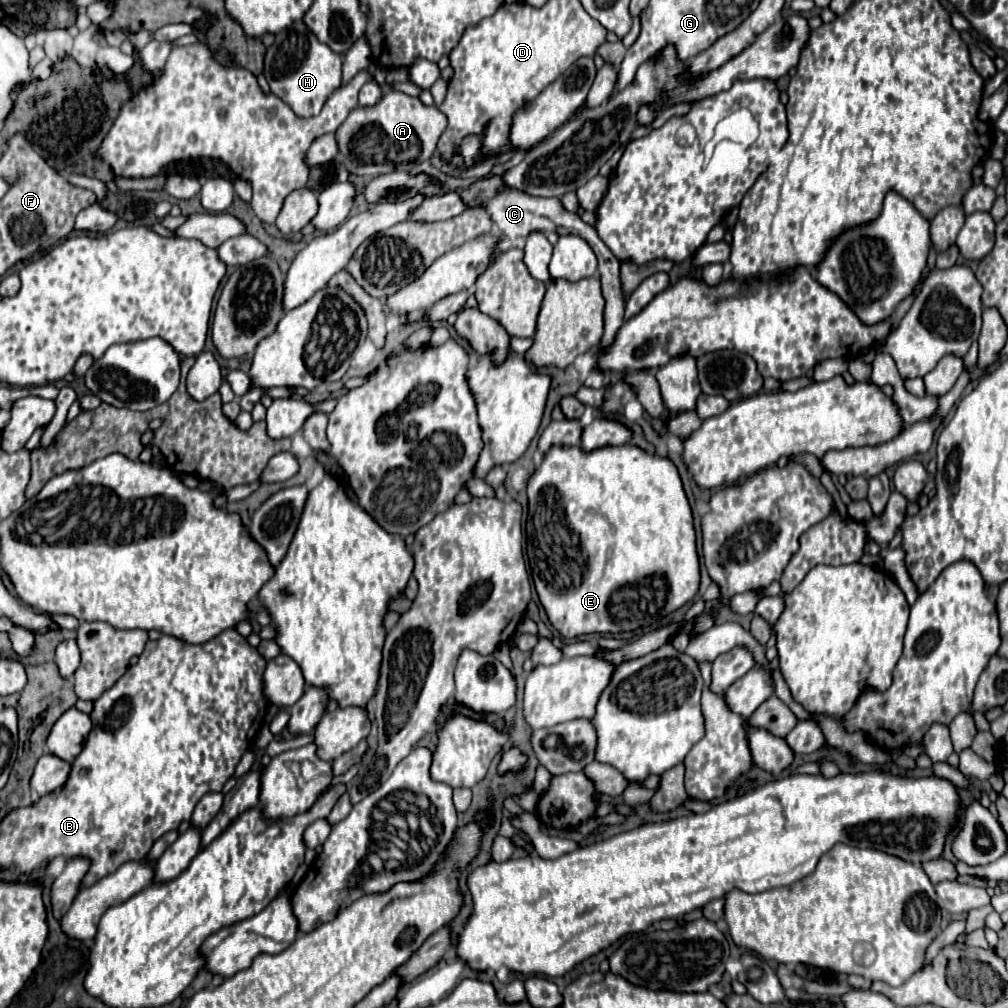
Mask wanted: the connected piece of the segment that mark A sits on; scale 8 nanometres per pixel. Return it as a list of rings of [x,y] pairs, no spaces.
[[[390,90],[374,106],[358,106],[336,128],[338,156],[356,176],[378,176],[394,170],[412,170],[436,152],[436,142],[446,130],[446,116],[436,106],[424,106],[418,98]]]

